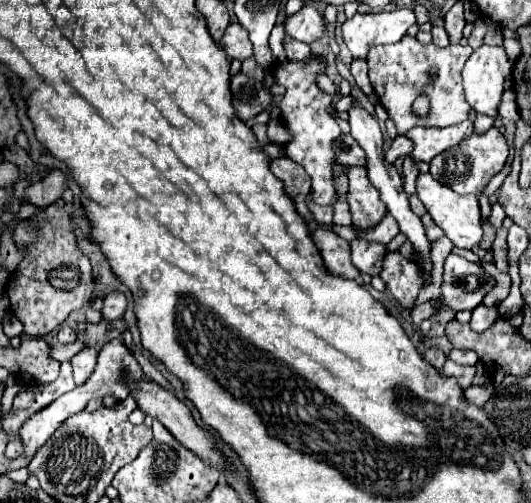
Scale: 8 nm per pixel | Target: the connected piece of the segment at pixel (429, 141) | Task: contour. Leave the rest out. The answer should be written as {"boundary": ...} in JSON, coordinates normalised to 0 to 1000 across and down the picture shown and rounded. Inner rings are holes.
{"boundary":[[[870,241],[847,252],[829,252],[829,256],[802,256],[802,252],[776,252],[776,260],[765,264],[765,272],[780,284],[772,312],[787,320],[814,320],[829,300],[840,300],[844,292],[855,292],[881,268],[881,260],[893,260],[889,241]]]}

